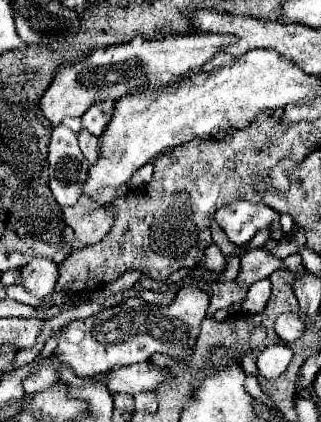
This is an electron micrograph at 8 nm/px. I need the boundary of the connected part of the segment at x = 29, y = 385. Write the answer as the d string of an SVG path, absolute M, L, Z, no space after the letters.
M55 356L47 358L47 360L39 360L37 370L23 382L25 392L35 394L35 392L43 392L45 388L51 388L59 380L57 370L55 370L57 364L61 364L61 362Z

